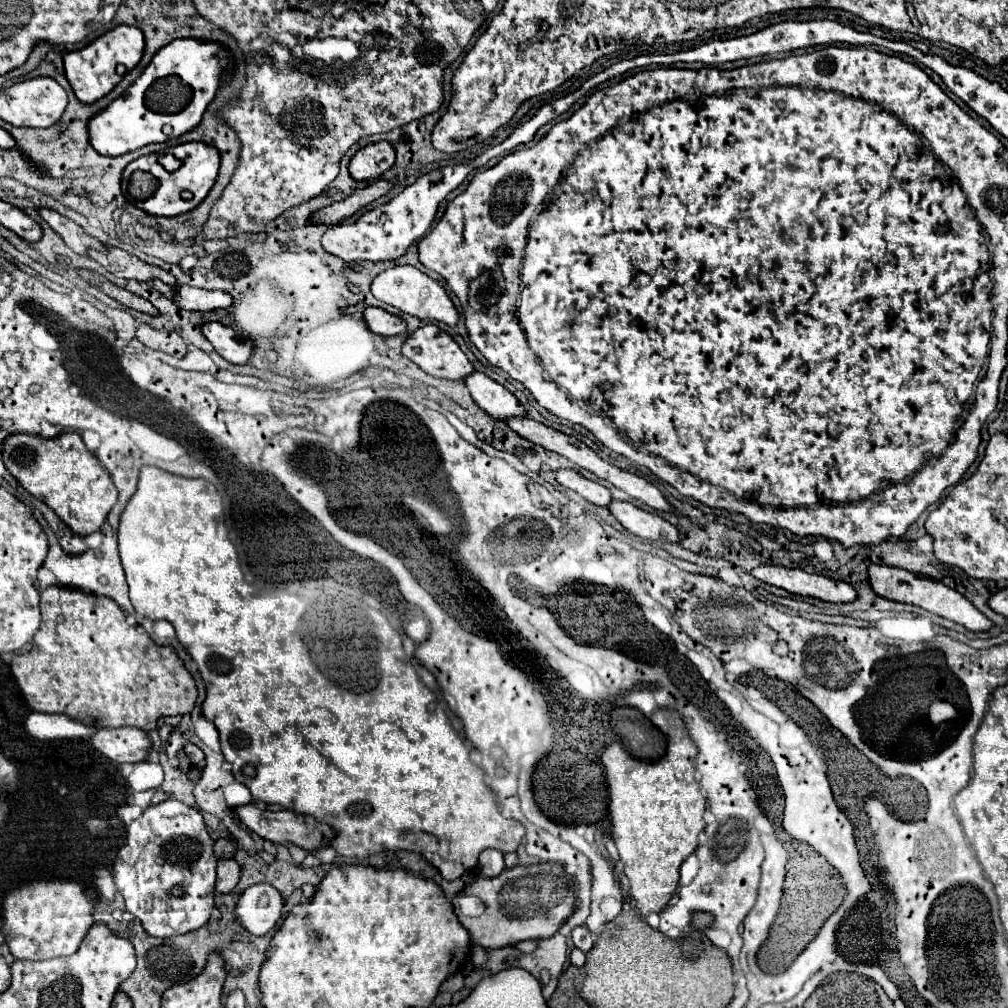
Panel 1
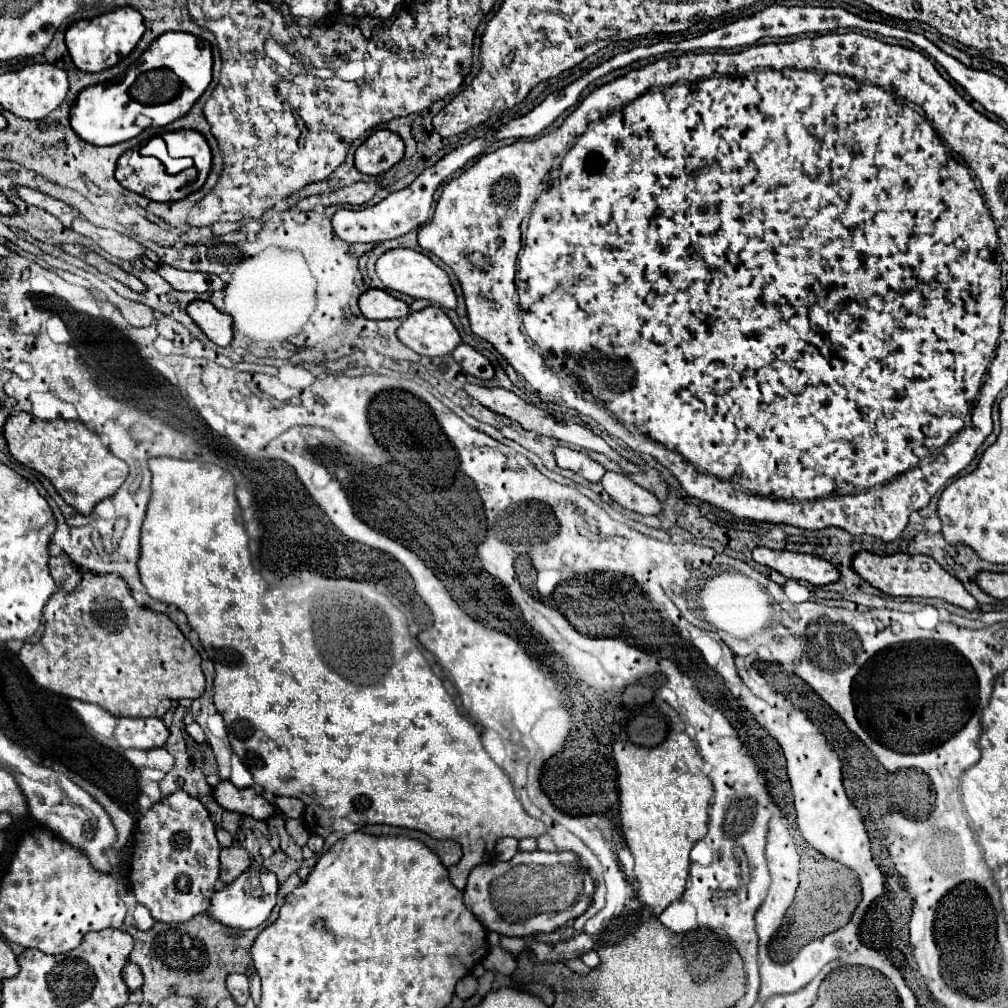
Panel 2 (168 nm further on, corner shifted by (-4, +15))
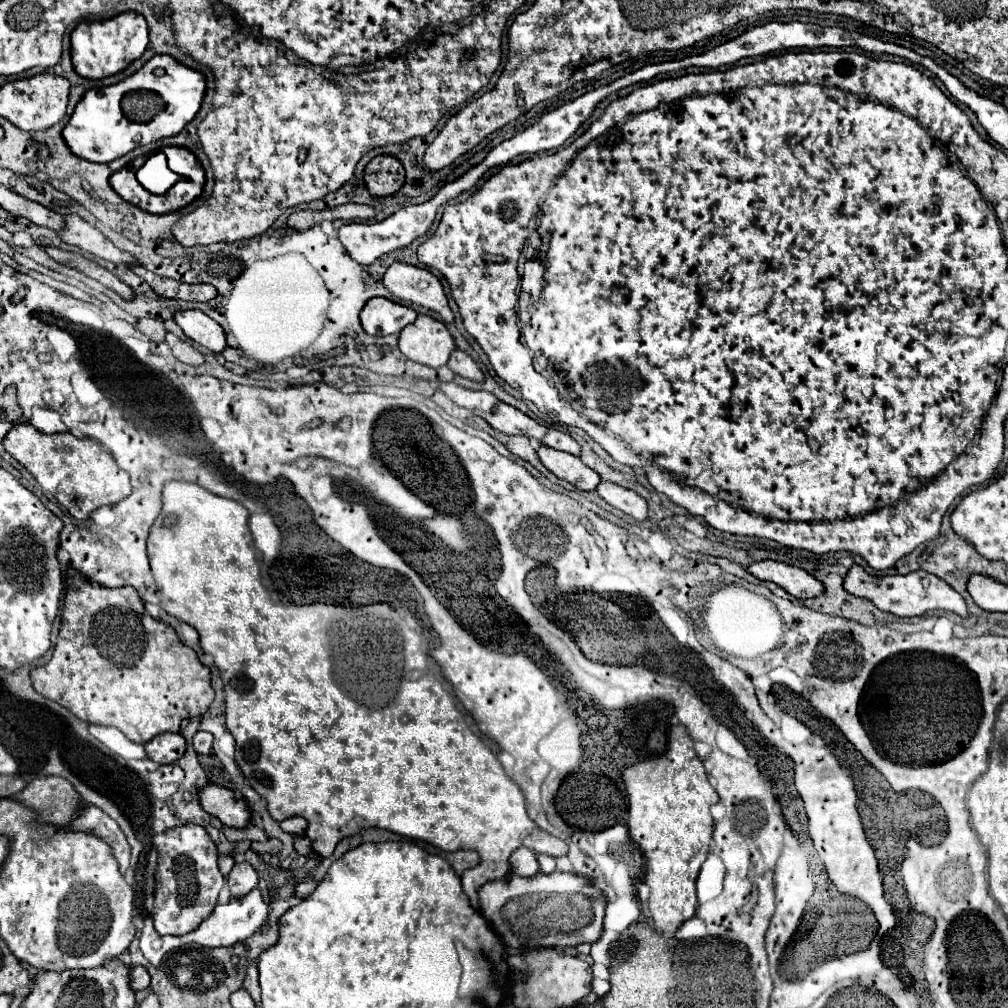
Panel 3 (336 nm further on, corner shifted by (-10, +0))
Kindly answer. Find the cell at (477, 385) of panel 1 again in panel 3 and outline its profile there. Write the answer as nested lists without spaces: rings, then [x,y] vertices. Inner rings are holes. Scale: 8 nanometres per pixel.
[[[458,348],[450,354],[448,366],[450,366],[456,374],[460,374],[460,376],[464,376],[464,378],[478,380],[478,382],[484,380],[484,374],[482,374],[482,370],[476,366],[476,362],[474,362],[466,352],[462,352],[462,350],[458,350]]]

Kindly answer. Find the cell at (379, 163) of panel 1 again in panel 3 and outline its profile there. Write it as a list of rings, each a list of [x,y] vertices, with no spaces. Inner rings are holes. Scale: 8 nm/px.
[[[376,156],[368,162],[364,180],[372,196],[392,196],[404,186],[404,166],[394,156]]]

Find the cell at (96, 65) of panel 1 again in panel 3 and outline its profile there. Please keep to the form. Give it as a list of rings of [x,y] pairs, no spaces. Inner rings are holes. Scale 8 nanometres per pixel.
[[[122,12],[102,22],[82,22],[70,36],[72,66],[82,78],[98,80],[122,72],[132,60],[138,60],[148,46],[148,24],[138,12]]]

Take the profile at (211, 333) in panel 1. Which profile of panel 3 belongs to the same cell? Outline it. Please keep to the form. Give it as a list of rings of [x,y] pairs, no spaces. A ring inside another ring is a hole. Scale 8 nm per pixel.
[[[184,310],[184,312],[176,312],[174,314],[174,322],[184,330],[184,334],[202,344],[204,348],[220,354],[226,346],[226,334],[224,328],[214,322],[210,316],[206,316],[200,310]]]

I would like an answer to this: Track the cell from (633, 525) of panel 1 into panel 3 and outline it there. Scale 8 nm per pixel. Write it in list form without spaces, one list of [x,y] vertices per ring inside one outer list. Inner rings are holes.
[[[600,482],[596,486],[596,492],[614,508],[622,510],[624,514],[636,518],[636,520],[646,520],[648,518],[648,504],[646,500],[636,494],[634,490],[628,490],[628,488],[622,488],[618,484],[612,484],[612,482]]]

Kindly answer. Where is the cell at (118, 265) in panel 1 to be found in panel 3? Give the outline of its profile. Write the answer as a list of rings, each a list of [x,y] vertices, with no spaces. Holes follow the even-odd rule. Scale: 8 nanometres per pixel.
[[[68,214],[64,216],[66,228],[62,228],[58,234],[66,244],[78,246],[84,252],[90,252],[98,258],[110,260],[110,262],[124,262],[124,264],[136,264],[134,256],[130,256],[124,250],[118,250],[116,246],[112,246],[112,242],[102,236],[102,232],[94,226],[90,226],[86,220],[82,220],[76,214]]]

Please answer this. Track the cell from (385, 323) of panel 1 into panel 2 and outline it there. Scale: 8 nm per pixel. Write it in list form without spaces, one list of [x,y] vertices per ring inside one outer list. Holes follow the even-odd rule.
[[[368,289],[358,305],[362,315],[368,319],[404,319],[410,313],[404,301],[392,297],[384,289]]]

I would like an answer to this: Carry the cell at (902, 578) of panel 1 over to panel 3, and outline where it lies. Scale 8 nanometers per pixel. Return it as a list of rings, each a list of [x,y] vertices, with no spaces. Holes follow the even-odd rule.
[[[854,564],[844,578],[844,590],[852,596],[870,600],[878,610],[890,612],[894,616],[920,616],[928,610],[946,610],[964,618],[968,616],[962,596],[954,588],[948,588],[948,584],[944,584],[938,576],[932,576],[924,570],[916,570],[906,576],[870,576],[864,568]]]

